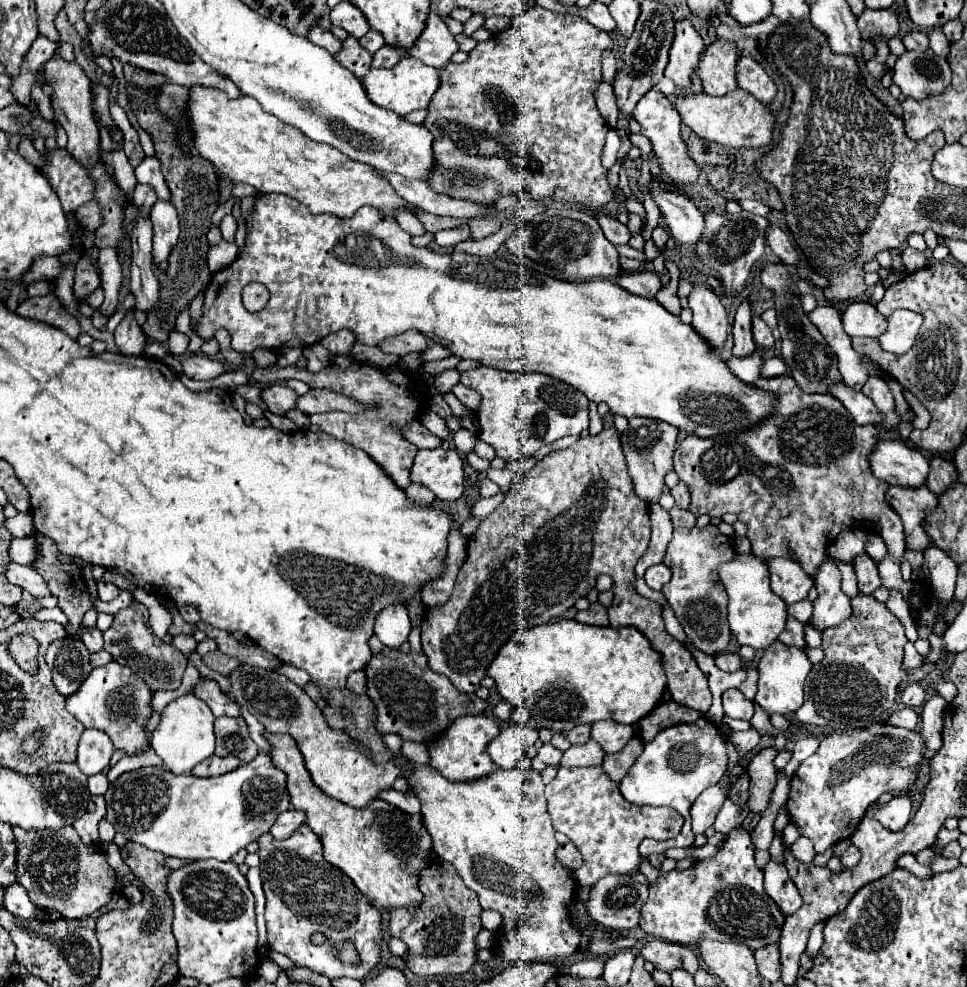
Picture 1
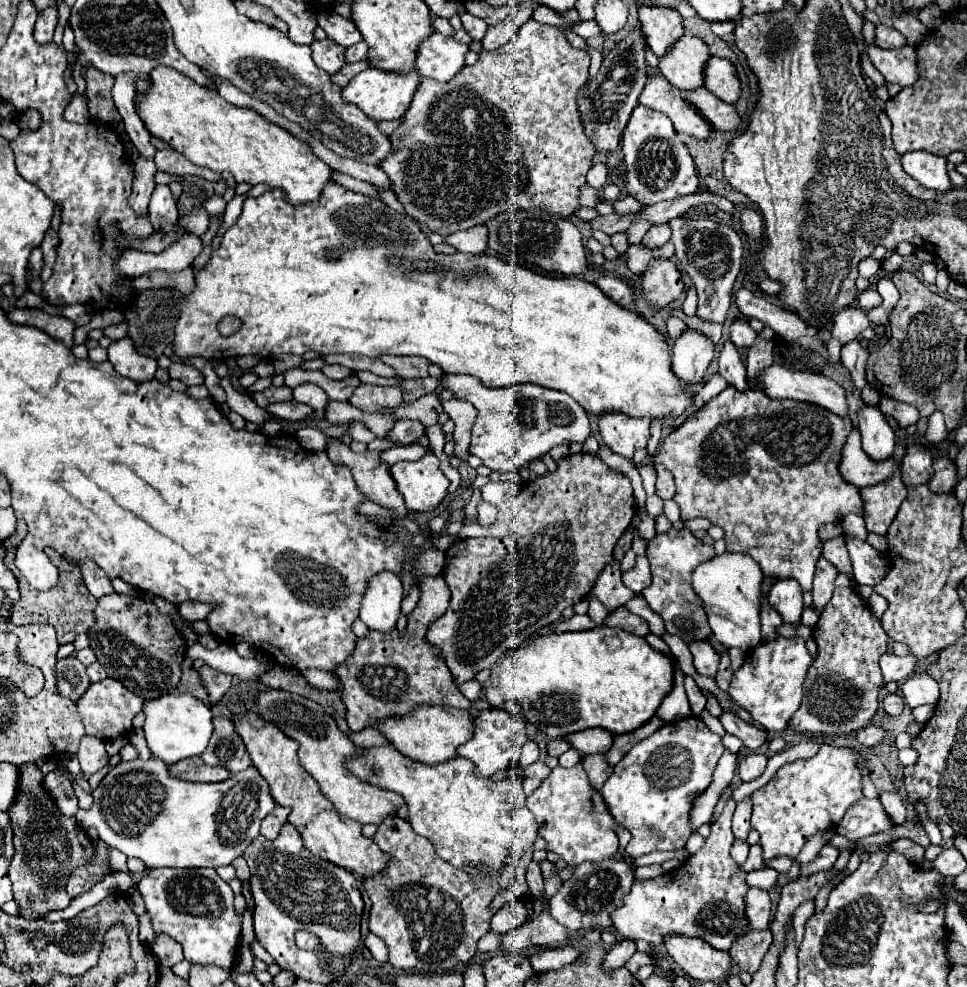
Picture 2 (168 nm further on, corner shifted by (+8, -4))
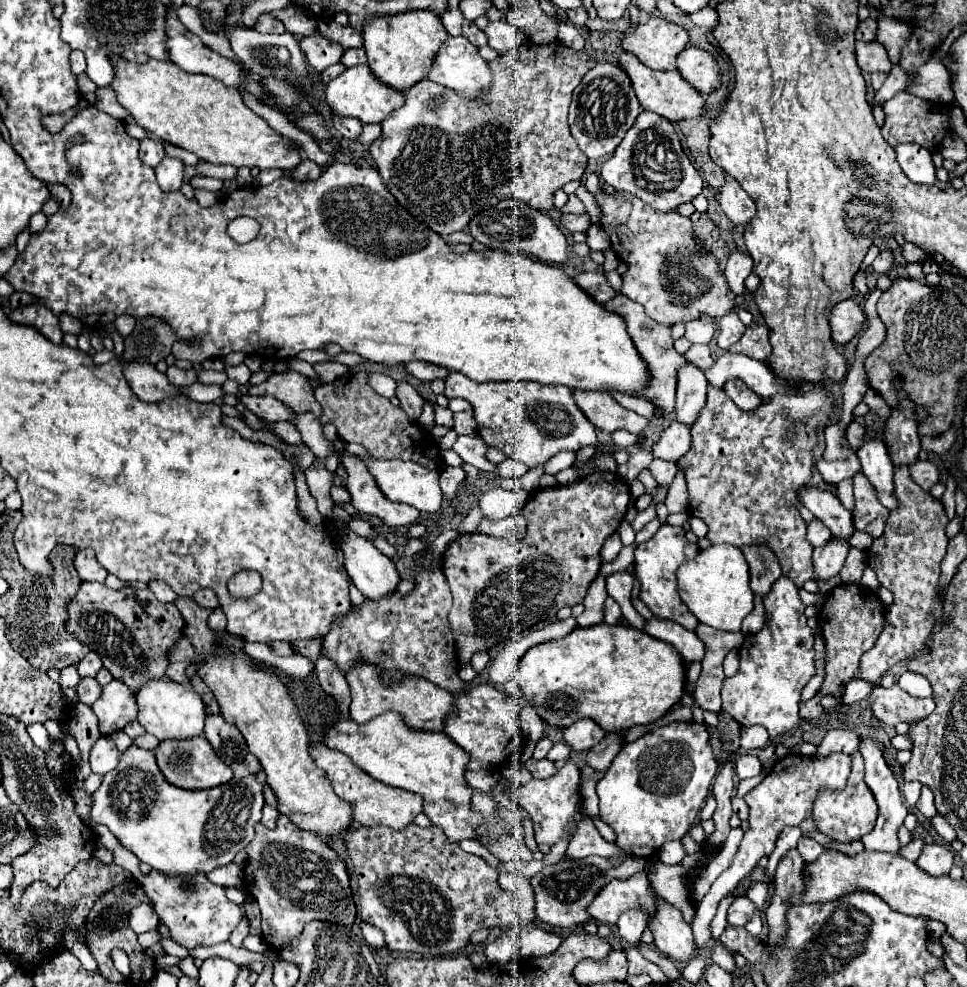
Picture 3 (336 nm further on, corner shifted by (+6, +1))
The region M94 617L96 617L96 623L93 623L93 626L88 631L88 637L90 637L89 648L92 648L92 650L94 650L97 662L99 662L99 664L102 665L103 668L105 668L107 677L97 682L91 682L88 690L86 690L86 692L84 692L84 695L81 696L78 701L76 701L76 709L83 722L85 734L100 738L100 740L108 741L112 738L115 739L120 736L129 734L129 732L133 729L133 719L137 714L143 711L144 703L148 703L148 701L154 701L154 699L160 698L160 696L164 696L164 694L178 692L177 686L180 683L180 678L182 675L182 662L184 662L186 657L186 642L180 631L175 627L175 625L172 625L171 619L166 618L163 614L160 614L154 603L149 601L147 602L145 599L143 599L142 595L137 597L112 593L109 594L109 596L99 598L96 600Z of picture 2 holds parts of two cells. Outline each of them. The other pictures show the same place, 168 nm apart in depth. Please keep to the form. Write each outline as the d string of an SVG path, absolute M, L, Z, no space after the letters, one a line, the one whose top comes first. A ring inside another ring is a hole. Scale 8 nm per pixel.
M112 593L109 594L109 596L104 596L103 598L99 598L96 600L94 617L96 617L96 623L93 623L93 626L88 631L88 637L90 637L89 648L92 648L92 650L94 650L97 662L99 662L99 664L102 665L103 668L105 668L107 677L112 677L114 678L114 680L118 680L118 682L121 682L123 686L130 690L130 692L133 692L134 694L136 694L136 696L140 696L140 698L145 700L145 703L148 703L148 701L154 701L154 699L160 698L160 696L164 696L164 694L178 692L177 686L180 683L180 678L182 675L182 662L184 662L186 657L185 638L175 627L175 625L172 625L171 619L166 618L163 614L160 614L153 602L147 602L145 599L143 599L142 595L137 597Z
M112 677L91 682L88 690L76 701L76 709L85 728L85 734L108 741L129 734L133 719L143 711L145 700L130 692L121 682Z

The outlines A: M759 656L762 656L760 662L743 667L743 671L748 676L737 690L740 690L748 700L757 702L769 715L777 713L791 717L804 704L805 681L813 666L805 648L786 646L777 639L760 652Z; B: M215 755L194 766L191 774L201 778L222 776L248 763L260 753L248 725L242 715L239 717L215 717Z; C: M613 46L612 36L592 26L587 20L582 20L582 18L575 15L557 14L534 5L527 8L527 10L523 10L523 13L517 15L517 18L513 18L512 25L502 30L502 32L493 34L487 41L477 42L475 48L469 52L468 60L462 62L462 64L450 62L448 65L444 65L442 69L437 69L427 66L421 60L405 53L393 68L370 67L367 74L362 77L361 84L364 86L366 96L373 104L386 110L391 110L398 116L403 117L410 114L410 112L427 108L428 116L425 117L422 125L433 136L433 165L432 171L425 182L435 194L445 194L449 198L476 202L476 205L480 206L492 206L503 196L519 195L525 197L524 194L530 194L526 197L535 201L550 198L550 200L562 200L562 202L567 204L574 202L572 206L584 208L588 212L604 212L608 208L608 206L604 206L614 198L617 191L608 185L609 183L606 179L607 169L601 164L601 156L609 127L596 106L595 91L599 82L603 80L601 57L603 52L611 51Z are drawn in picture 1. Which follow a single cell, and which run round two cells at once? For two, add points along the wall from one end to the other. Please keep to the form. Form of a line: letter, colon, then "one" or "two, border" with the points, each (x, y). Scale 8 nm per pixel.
A: two, border (755, 664), (758, 677), (754, 700)
B: two, border (215, 755), (231, 755), (243, 762)
C: two, border (439, 69), (439, 82), (427, 103), (427, 107)

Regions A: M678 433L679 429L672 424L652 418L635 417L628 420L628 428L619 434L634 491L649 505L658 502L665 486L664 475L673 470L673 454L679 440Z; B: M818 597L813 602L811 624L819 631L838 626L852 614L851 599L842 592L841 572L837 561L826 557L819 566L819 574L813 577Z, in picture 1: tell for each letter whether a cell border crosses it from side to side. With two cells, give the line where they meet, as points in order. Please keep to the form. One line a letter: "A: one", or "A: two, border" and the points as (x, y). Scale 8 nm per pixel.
A: one
B: one

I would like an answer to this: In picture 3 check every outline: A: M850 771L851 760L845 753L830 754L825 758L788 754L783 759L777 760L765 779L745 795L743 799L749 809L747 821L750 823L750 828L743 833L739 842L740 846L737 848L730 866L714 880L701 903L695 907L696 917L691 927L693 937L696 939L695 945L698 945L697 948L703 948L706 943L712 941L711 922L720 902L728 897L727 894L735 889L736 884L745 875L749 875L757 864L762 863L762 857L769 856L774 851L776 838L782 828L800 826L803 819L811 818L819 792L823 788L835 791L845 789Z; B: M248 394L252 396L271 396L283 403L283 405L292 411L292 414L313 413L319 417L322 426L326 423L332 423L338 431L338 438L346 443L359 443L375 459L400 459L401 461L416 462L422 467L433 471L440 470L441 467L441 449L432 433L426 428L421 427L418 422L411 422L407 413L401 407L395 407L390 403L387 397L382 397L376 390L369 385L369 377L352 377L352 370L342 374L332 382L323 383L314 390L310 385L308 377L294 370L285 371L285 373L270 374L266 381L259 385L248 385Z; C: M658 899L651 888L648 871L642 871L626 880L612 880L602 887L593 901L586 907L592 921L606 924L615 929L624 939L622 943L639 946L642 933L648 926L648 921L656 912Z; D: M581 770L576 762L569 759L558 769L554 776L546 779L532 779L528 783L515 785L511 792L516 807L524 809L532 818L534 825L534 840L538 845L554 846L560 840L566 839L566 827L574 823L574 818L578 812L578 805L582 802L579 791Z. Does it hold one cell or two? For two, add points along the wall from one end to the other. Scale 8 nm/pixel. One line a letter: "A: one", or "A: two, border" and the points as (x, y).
A: one
B: two, border (314, 390), (315, 400), (321, 407), (319, 418)
C: two, border (649, 917), (643, 908), (627, 908), (618, 917), (614, 927)
D: one

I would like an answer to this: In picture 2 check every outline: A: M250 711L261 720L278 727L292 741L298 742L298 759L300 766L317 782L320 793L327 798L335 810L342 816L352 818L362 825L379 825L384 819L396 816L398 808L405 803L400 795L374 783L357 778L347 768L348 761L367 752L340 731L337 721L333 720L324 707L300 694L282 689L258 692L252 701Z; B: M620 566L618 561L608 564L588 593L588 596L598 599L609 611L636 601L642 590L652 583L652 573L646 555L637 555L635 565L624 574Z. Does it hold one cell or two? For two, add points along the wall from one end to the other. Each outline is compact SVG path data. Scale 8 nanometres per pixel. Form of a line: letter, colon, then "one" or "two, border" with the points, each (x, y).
A: one
B: two, border (622, 573), (621, 579), (623, 583), (634, 592), (640, 593)

